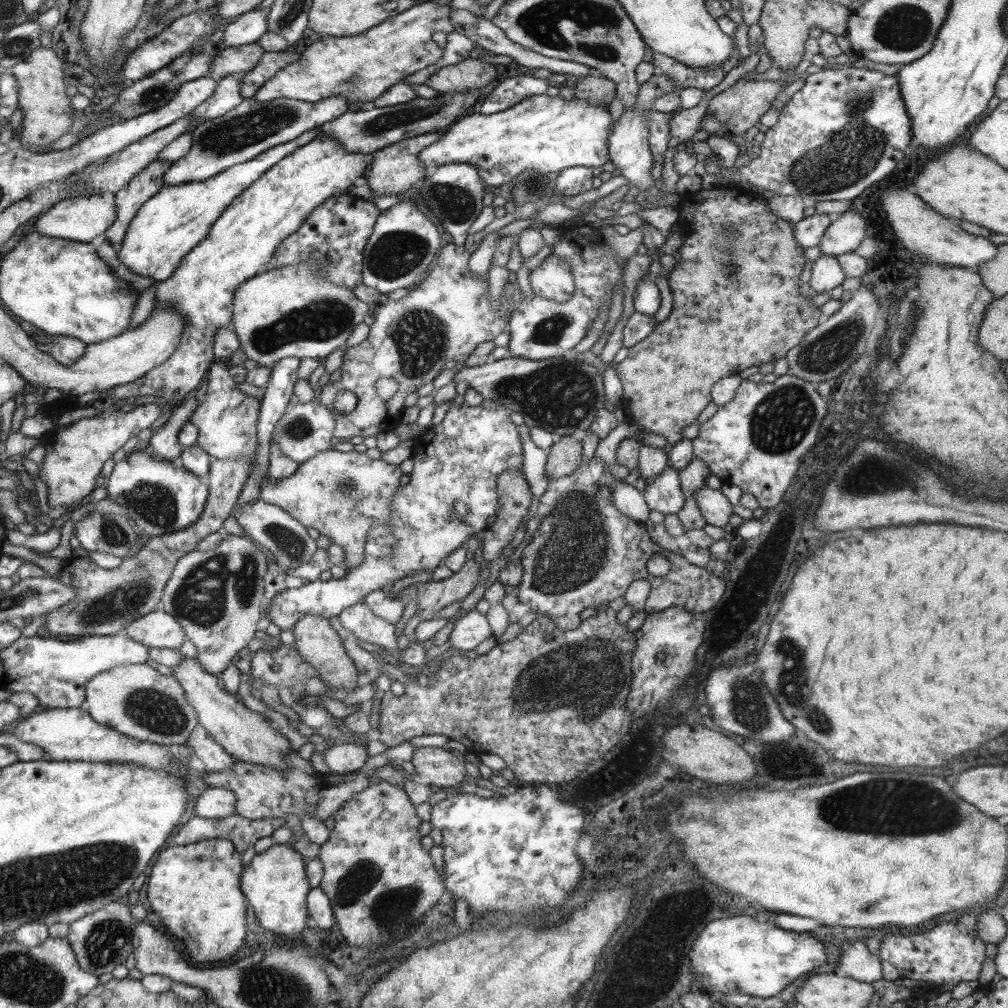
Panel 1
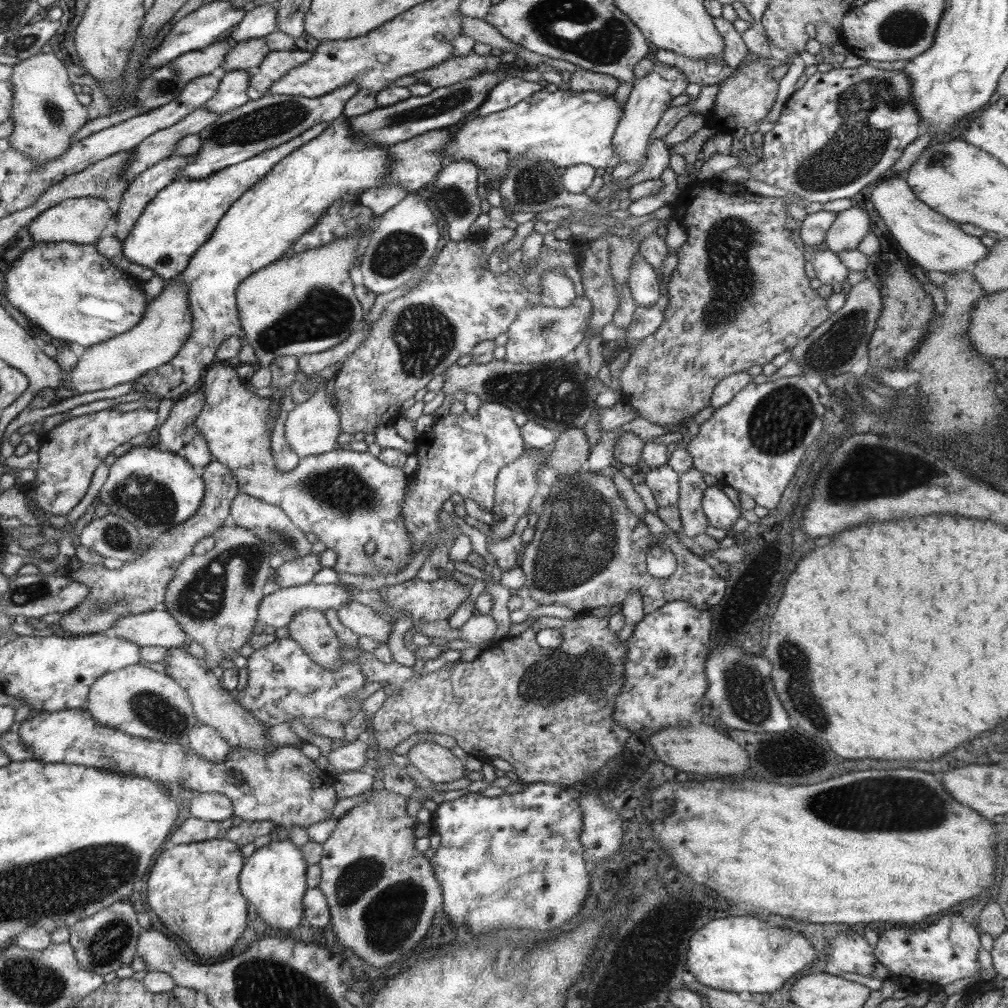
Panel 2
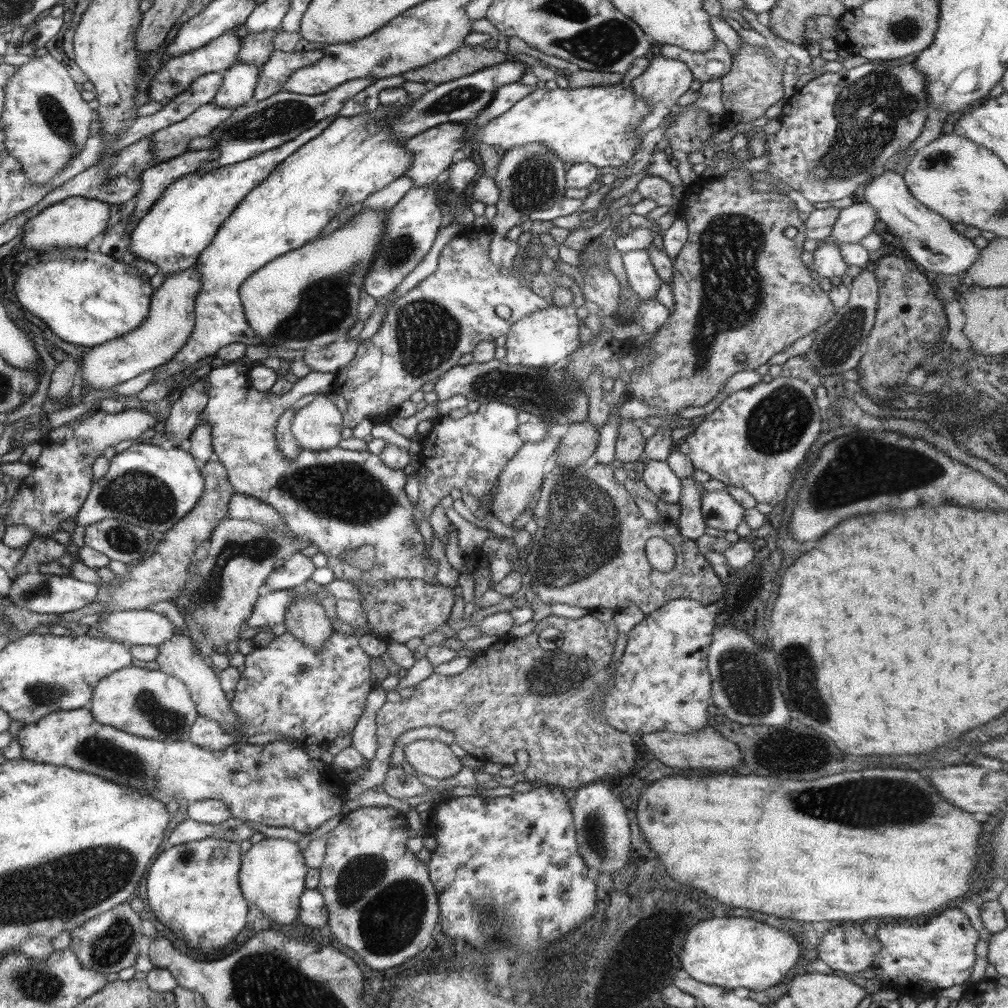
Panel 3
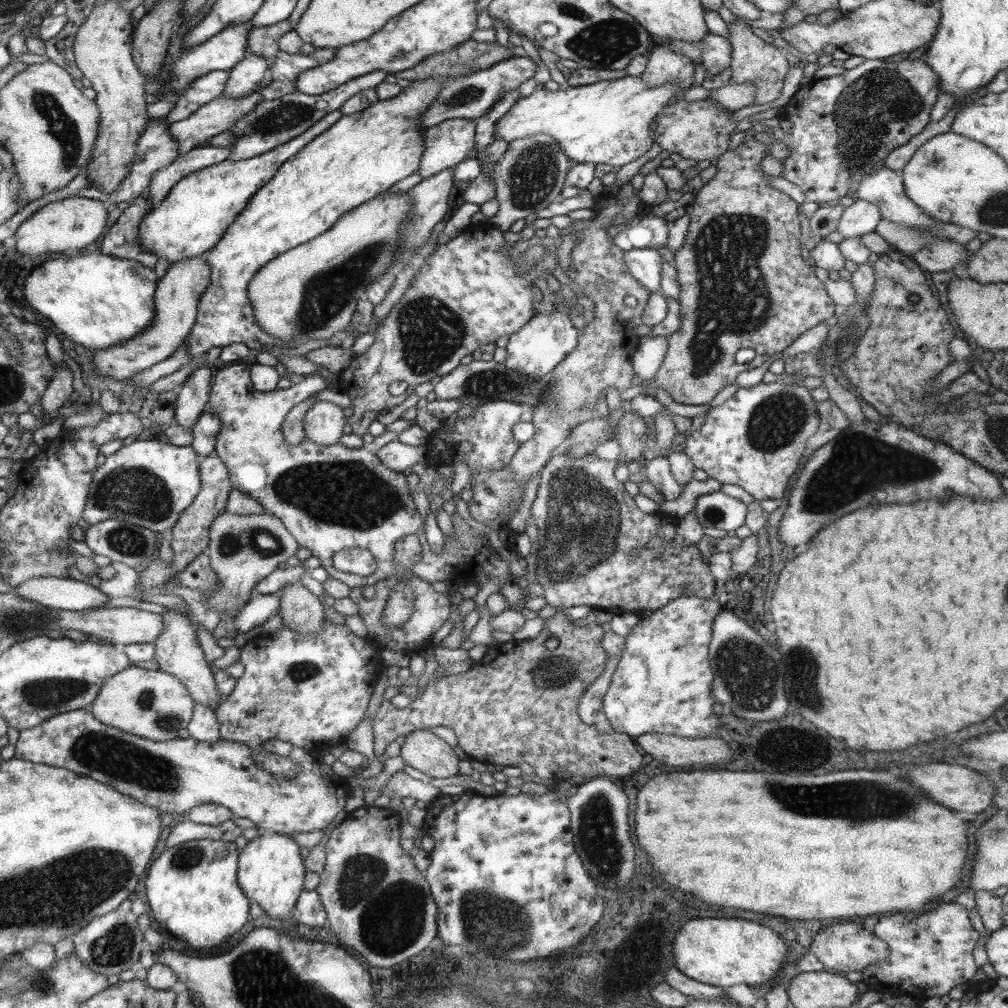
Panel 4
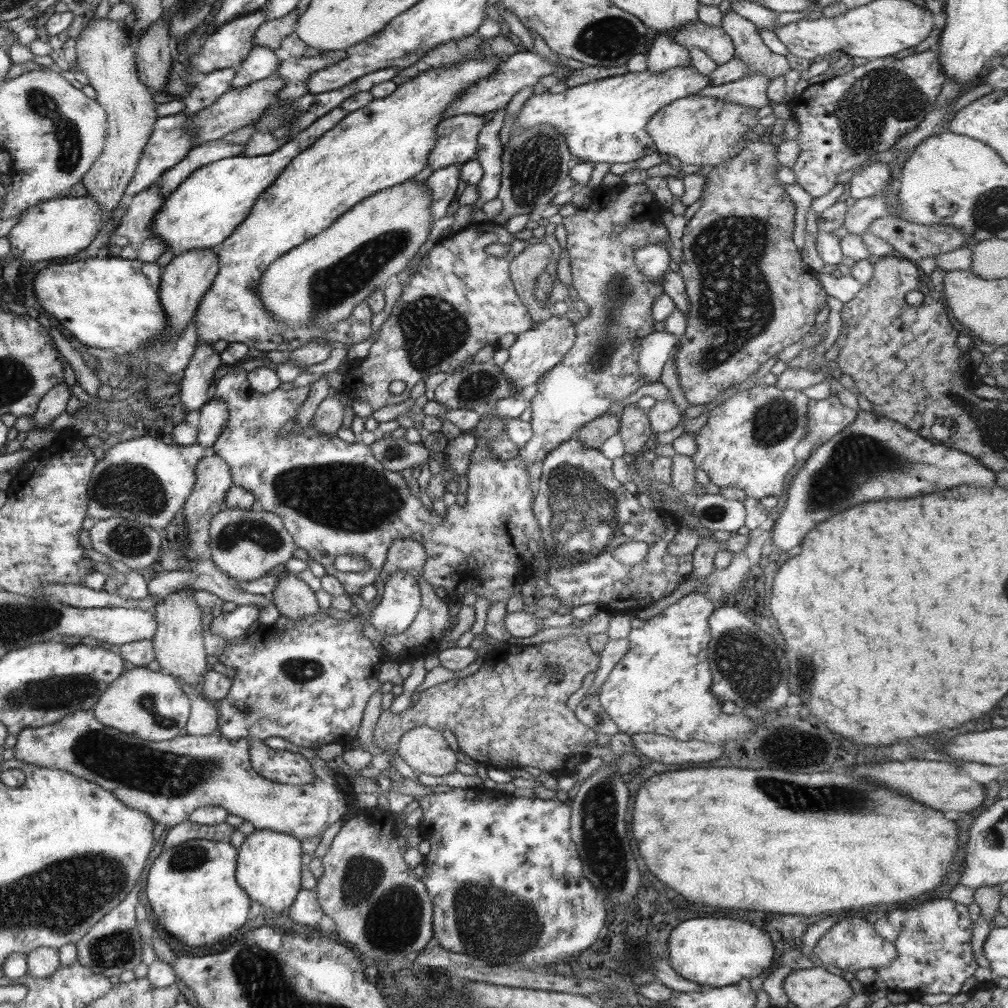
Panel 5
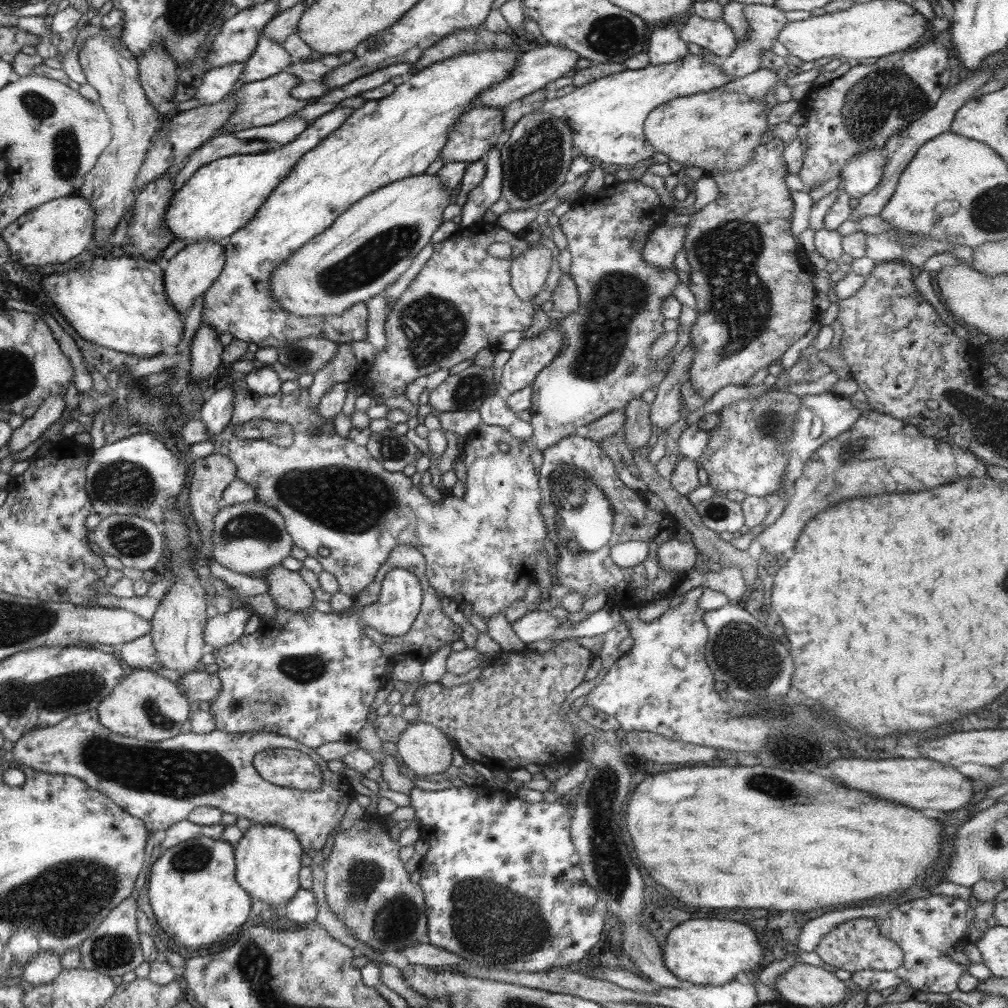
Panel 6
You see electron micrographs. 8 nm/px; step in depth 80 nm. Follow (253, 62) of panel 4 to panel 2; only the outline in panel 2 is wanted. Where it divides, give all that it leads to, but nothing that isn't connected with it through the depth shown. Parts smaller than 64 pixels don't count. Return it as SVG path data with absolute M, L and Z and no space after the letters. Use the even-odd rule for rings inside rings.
M246 71L225 72L224 77L219 80L218 92L207 102L204 109L218 113L220 116L234 107L246 104L250 100L247 95L250 79L251 74Z

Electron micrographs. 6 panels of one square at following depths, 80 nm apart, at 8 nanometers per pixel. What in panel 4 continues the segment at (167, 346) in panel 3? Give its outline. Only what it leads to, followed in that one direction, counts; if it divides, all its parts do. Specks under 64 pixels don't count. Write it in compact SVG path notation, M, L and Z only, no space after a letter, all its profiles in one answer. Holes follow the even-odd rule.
M206 253L198 258L188 258L169 266L168 271L159 278L155 290L155 321L136 339L121 342L108 350L99 350L93 358L95 369L103 377L125 379L138 372L170 358L176 349L186 341L198 321L199 301L207 286L211 284L211 270L206 262Z

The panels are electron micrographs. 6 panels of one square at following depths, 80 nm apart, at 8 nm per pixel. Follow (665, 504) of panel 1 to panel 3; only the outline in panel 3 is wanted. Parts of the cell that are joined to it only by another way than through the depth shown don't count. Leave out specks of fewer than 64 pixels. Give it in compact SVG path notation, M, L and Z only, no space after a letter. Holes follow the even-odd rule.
M649 459L641 480L664 502L679 504L681 478L663 460Z

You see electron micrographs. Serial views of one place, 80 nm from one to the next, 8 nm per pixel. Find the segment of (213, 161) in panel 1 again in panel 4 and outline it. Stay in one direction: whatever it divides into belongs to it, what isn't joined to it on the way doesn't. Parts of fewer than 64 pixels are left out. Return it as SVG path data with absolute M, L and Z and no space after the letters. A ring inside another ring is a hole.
M376 71L374 73L365 74L363 77L352 79L343 85L337 86L335 89L329 90L327 93L319 95L304 94L296 91L290 92L273 101L262 101L257 108L251 110L248 114L241 116L236 124L233 124L230 131L237 141L231 150L231 155L227 158L233 161L243 161L247 158L258 157L274 150L277 146L290 142L292 139L299 137L300 134L306 132L316 122L322 120L328 113L338 110L346 100L354 94L358 94L361 90L367 88L375 88L384 82L387 74L386 71Z

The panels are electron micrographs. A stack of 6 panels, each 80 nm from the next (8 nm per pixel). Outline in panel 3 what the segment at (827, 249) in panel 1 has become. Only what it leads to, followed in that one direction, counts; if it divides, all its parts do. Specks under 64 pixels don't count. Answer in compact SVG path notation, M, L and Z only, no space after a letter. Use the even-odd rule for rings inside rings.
M854 202L848 208L842 208L832 228L831 235L835 238L838 248L842 244L858 244L874 230L879 223L876 210L866 202Z

